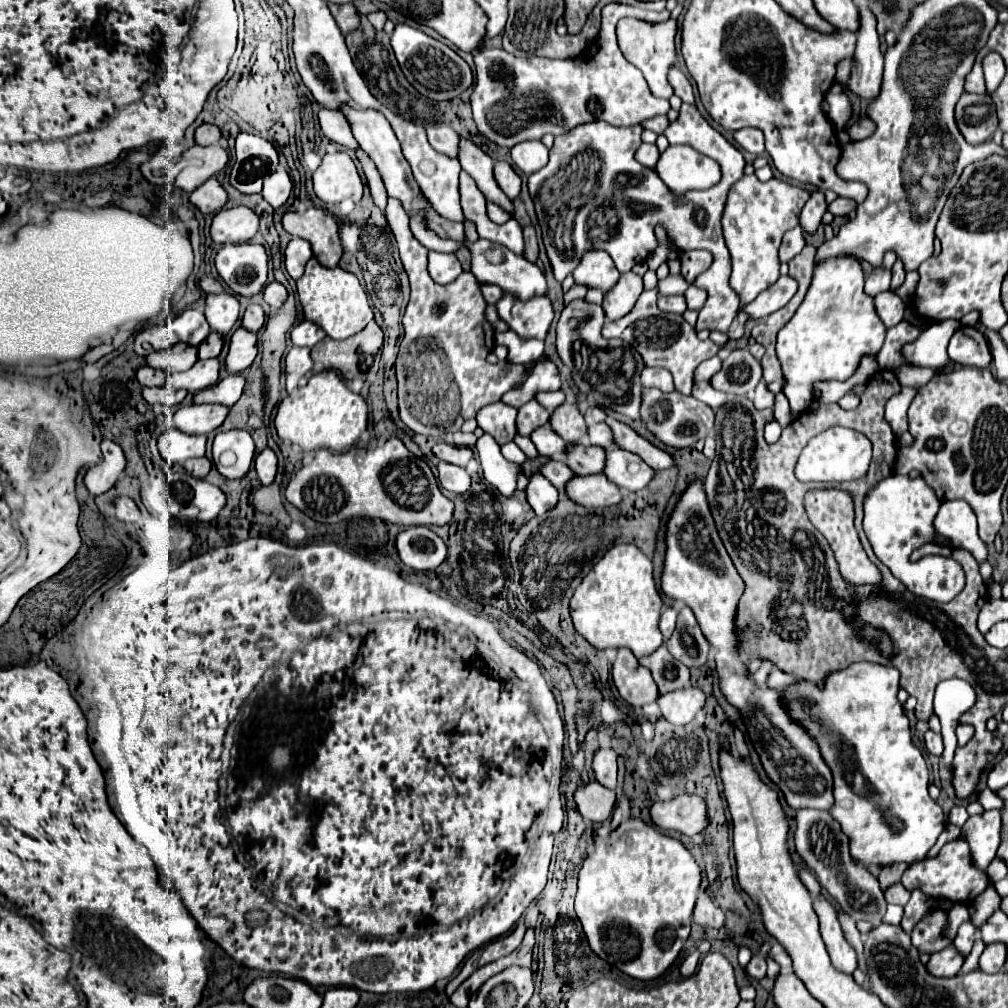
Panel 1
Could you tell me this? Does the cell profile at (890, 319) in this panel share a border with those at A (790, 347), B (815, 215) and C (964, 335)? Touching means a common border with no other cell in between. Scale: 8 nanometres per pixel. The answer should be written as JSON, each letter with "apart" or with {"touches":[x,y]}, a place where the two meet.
{"A":{"touches":[878,314]},"B":"apart","C":"apart"}

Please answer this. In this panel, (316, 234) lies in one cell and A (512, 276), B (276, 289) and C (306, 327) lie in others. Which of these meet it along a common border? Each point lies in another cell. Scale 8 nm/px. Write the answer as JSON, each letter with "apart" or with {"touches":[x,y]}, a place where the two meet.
{"A":"apart","B":"apart","C":"apart"}

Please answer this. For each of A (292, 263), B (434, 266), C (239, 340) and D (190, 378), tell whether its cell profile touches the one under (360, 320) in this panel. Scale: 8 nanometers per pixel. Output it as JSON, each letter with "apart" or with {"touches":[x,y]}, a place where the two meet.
{"A":{"touches":[304,269]},"B":"apart","C":"apart","D":"apart"}

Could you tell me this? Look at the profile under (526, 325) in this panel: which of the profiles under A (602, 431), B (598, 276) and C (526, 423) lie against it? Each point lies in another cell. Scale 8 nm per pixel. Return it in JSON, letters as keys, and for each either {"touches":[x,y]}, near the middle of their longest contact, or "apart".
{"A":"apart","B":"apart","C":"apart"}

